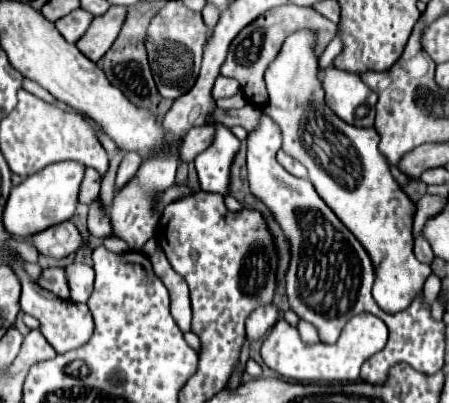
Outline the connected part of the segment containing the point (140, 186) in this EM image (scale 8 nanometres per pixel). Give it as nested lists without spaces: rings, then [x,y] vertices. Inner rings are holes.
[[[173,151],[150,157],[143,161],[135,179],[115,195],[113,205],[109,209],[109,221],[111,221],[113,233],[121,237],[131,251],[141,251],[143,245],[153,237],[157,221],[159,221],[159,215],[153,211],[153,205],[159,193],[175,184],[178,163],[179,159]]]

